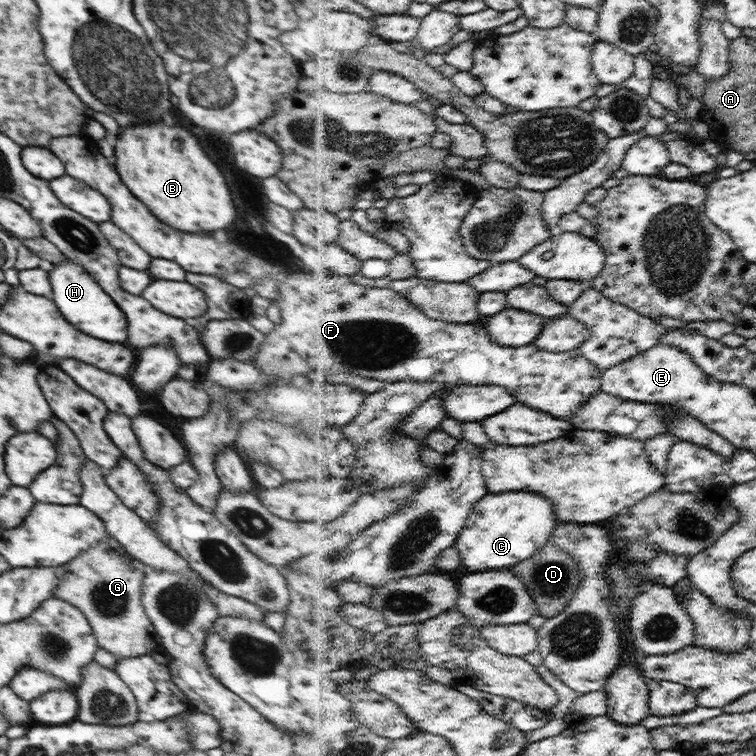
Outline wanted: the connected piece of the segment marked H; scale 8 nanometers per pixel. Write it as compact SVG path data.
M70 259L63 260L54 265L50 272L50 284L54 298L52 302L58 306L62 316L82 330L84 334L90 334L94 338L102 338L108 342L124 342L128 338L126 334L126 318L122 310L114 304L114 300L94 282L94 278L84 272L78 264L74 264Z

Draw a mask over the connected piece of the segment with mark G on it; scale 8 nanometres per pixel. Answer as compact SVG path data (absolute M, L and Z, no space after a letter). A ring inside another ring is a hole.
M106 535L88 552L67 562L61 583L53 590L54 597L78 607L88 619L99 648L115 657L130 658L148 655L161 649L161 640L141 603L143 578L147 567L131 557L114 537Z

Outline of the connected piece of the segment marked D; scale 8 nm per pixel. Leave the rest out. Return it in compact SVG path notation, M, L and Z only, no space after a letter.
M553 540L538 552L536 557L520 562L511 569L528 585L532 596L537 600L540 614L548 619L564 613L569 608L583 583L581 562Z

